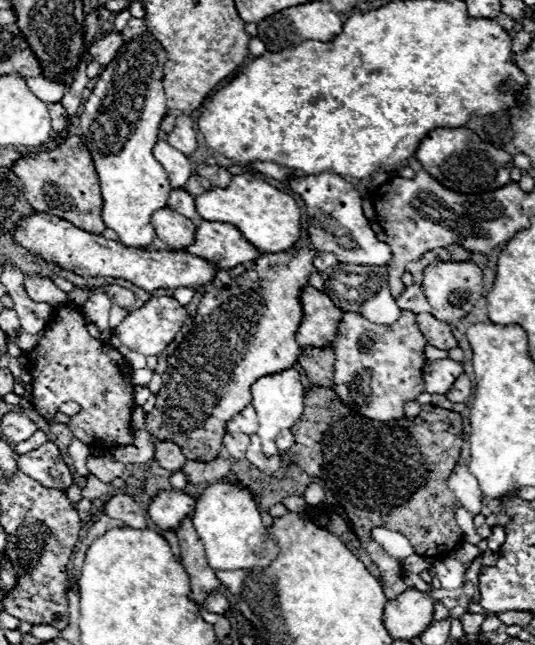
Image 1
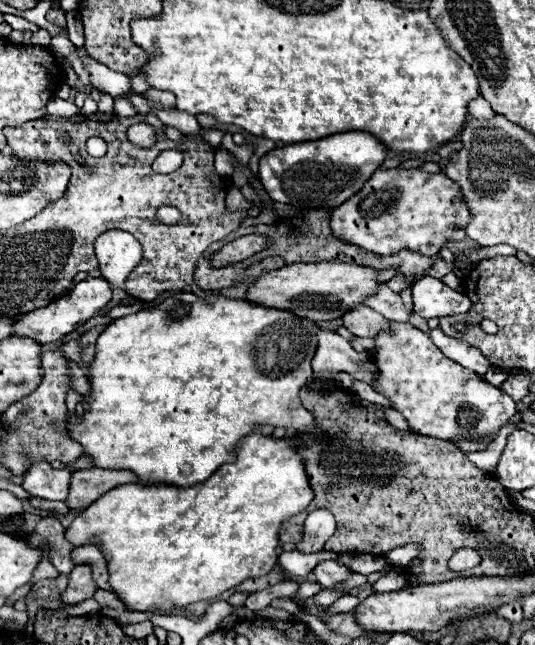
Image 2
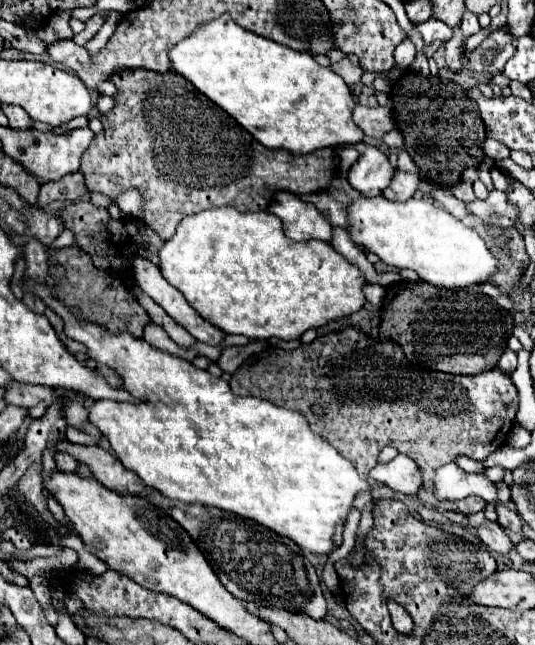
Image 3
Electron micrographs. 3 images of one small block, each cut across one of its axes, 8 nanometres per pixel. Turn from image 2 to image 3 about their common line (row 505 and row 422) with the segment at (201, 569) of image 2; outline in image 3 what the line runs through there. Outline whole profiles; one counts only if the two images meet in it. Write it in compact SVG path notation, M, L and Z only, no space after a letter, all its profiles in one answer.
M28 282L26 288L34 290L52 310L56 310L56 312L62 316L62 320L64 320L64 332L66 332L70 338L82 342L82 344L88 348L88 356L90 356L90 358L94 358L94 360L98 360L98 362L102 362L102 364L114 368L114 370L122 376L122 380L124 380L122 386L128 388L128 392L130 392L132 396L136 396L138 400L142 400L140 404L112 402L112 400L96 400L94 404L88 404L88 412L90 412L90 424L96 426L96 428L110 440L110 446L112 446L114 452L120 456L120 462L122 462L126 468L134 470L134 472L144 480L146 486L156 488L156 490L162 492L166 498L180 500L180 502L184 502L184 504L196 504L196 502L198 502L198 504L204 504L204 506L216 506L216 508L220 508L220 510L224 510L224 512L232 512L232 514L238 514L238 516L242 516L242 518L250 518L250 520L254 520L254 522L258 522L258 524L262 524L262 526L274 530L274 532L280 534L280 536L288 536L288 538L290 538L292 542L296 542L302 550L308 550L308 552L312 552L312 554L316 554L316 556L330 554L330 552L334 550L334 546L336 546L336 544L334 544L336 528L338 528L340 524L344 524L346 516L348 516L350 510L352 510L354 498L356 498L360 492L370 492L370 484L356 472L356 468L354 468L354 464L352 464L350 460L346 460L344 456L340 456L324 438L320 438L320 434L314 434L314 432L310 430L308 420L304 420L304 416L300 416L300 412L292 412L292 410L288 410L288 408L280 408L278 404L272 404L272 402L268 402L268 400L260 400L260 398L254 398L254 396L248 396L248 398L234 396L232 390L228 388L228 382L226 382L224 378L212 376L208 370L200 370L200 368L196 368L194 364L190 364L190 362L186 362L186 360L182 360L182 358L176 358L176 356L172 356L172 354L168 354L168 352L154 350L154 348L150 348L144 340L138 340L138 338L134 338L134 336L130 336L130 334L116 334L116 336L114 336L114 334L108 334L102 326L96 326L96 324L78 320L68 308L62 306L62 302L58 302L58 300L52 298L48 286L36 286L36 284Z

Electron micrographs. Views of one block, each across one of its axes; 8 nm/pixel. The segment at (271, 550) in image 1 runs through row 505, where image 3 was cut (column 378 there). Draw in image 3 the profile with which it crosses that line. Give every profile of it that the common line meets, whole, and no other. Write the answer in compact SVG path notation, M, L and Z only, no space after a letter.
M384 196L378 198L360 198L348 208L350 236L362 248L380 256L382 262L394 268L410 268L424 282L440 288L468 288L488 282L498 272L498 260L488 250L482 236L464 226L458 218L446 212L442 206L436 206L432 198L410 198L408 202L390 202Z

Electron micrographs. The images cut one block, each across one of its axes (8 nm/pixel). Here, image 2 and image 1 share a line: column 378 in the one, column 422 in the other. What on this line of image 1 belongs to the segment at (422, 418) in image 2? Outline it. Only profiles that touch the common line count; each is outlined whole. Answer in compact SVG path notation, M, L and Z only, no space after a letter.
M402 310L400 320L394 322L392 326L382 326L382 324L372 324L360 314L344 312L344 318L340 322L338 336L334 340L334 392L342 400L344 406L350 410L358 412L360 416L366 416L370 420L378 422L390 422L390 420L400 420L404 418L404 404L410 400L416 400L424 392L424 378L422 370L428 364L428 358L424 354L426 348L426 338L422 332L416 328L416 314Z

